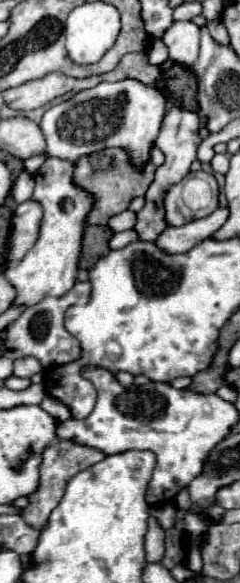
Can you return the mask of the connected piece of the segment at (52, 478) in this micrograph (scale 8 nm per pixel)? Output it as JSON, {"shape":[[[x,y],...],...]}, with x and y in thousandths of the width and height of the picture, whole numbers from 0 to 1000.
{"shape":[[[250,753],[233,756],[225,763],[200,763],[200,770],[183,770],[183,780],[175,780],[175,798],[167,798],[167,832],[150,835],[150,846],[133,846],[117,852],[117,870],[100,873],[100,894],[175,911],[192,904],[192,894],[217,880],[217,873],[258,859],[258,849],[267,849],[267,835],[275,828],[333,808],[383,801],[392,794],[425,791],[442,780],[408,770],[383,770],[383,767],[350,767],[350,763],[317,763],[300,756],[275,756],[275,753]]]}

